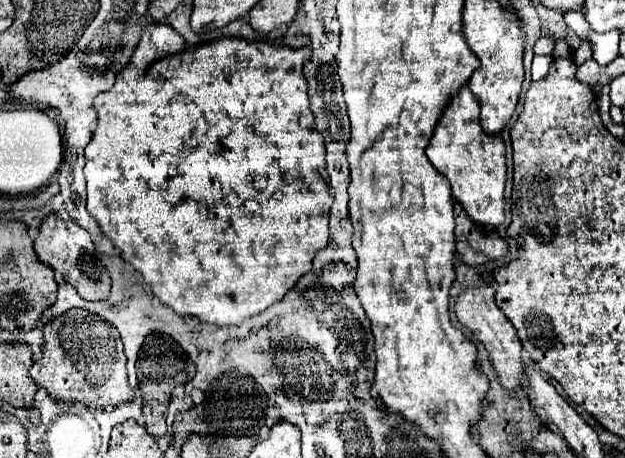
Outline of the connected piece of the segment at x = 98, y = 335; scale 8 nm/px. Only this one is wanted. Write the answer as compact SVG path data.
M72 308L44 326L42 356L34 360L30 376L44 386L50 396L66 402L82 402L88 406L118 406L134 396L128 386L126 356L118 330L96 312Z

